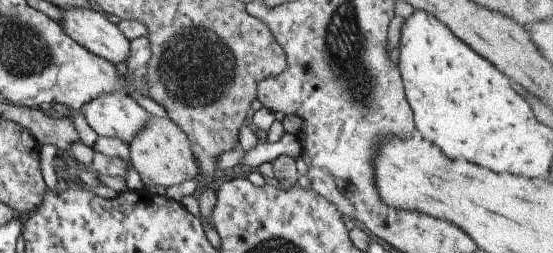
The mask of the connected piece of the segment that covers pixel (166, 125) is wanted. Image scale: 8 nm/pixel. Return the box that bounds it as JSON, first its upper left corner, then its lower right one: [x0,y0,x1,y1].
[128,116,200,190]

